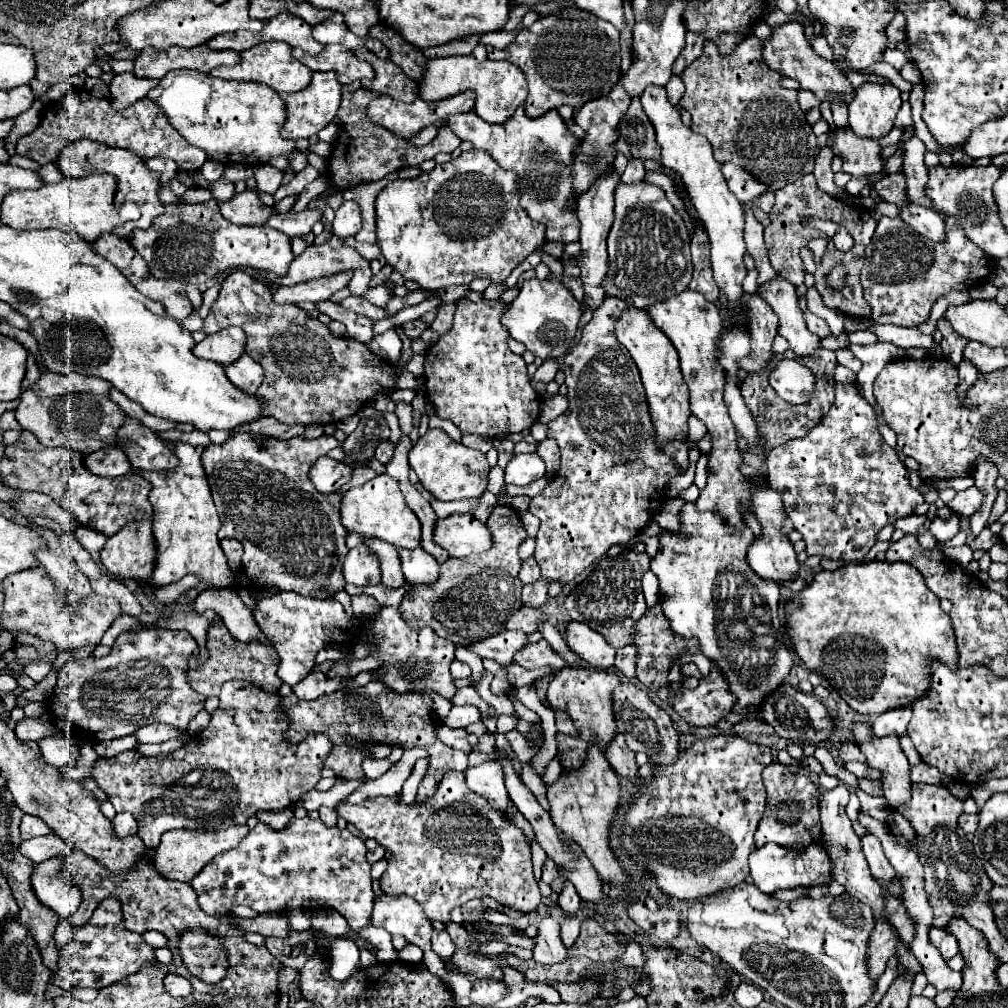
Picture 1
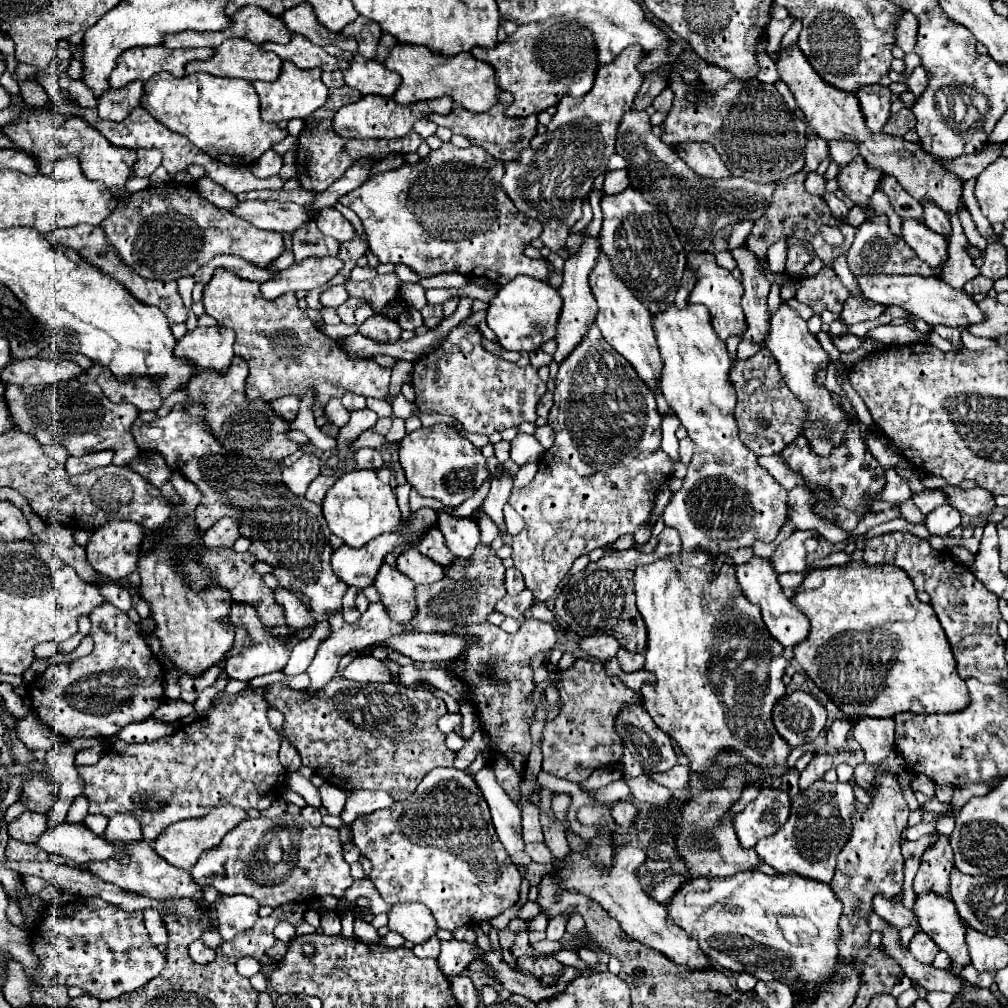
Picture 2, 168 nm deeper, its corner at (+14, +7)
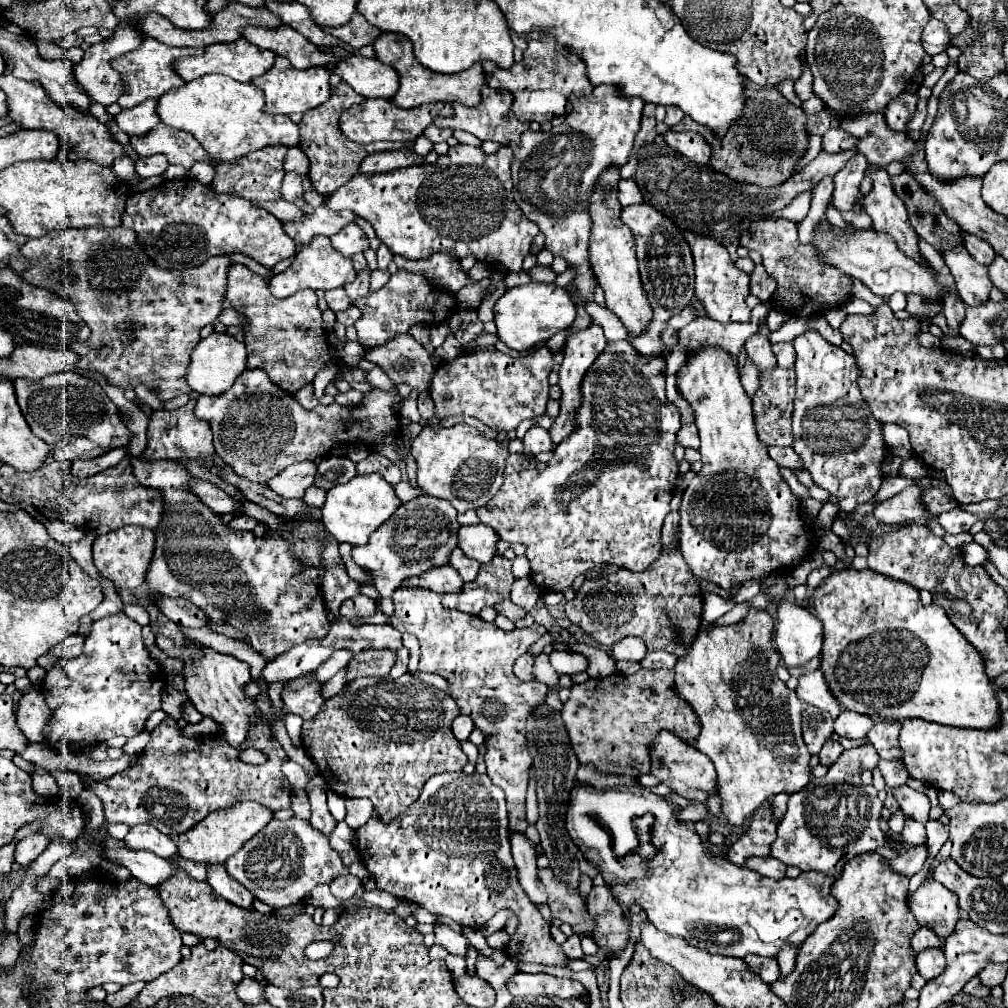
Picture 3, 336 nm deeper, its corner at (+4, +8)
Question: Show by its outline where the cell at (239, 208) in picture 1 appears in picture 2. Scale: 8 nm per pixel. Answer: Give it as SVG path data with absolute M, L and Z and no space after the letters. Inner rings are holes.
M250 200L250 202L240 202L230 212L234 216L240 216L252 222L258 228L274 230L274 232L288 232L290 236L294 234L296 228L300 228L310 218L304 206L298 206L292 202Z

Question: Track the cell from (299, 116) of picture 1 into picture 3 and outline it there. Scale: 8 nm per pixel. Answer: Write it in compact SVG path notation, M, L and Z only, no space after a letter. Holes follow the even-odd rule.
M276 57L274 67L270 67L270 71L266 71L266 75L254 77L252 85L260 87L264 91L266 103L264 103L264 111L278 115L290 115L290 113L306 113L314 107L318 107L320 103L324 103L330 97L330 85L328 85L328 69L326 67L310 67L310 69L294 69L290 65L290 61L286 61L284 57Z

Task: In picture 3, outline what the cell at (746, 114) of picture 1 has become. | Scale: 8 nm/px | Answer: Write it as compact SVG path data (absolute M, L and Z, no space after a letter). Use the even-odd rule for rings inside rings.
M746 89L746 109L744 117L738 125L730 127L728 135L724 139L716 139L708 127L702 127L700 123L694 123L690 117L684 117L674 131L694 131L700 133L706 143L712 147L710 167L714 171L724 173L726 177L740 181L740 183L754 183L758 187L776 187L782 185L794 171L796 163L802 159L806 147L808 147L808 135L806 135L806 115L800 107L792 105L782 93L776 89Z

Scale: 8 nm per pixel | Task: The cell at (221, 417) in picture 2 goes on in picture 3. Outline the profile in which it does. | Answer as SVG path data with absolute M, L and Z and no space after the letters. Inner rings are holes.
M246 369L230 387L230 391L218 395L218 397L208 397L200 395L196 401L196 411L194 415L198 419L204 419L210 423L212 433L214 433L214 445L216 453L224 459L226 465L230 465L240 477L246 477L254 483L266 483L270 477L278 475L284 471L288 465L300 463L300 461L316 461L318 457L326 457L332 447L340 445L350 445L350 443L362 443L370 447L370 451L384 455L390 461L400 461L398 453L398 439L400 439L400 417L394 415L394 405L400 401L398 391L382 391L374 387L372 391L364 393L364 399L354 405L354 407L344 407L338 403L332 403L328 407L314 407L314 411L306 411L294 395L282 391L280 387L274 387L270 383L268 375L260 369Z

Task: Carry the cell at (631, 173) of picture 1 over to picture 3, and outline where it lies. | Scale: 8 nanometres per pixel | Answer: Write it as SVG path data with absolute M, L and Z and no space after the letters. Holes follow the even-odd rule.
M622 179L620 181L620 185L618 185L618 201L622 203L622 207L644 203L644 197L642 197L642 193L640 193L634 179Z

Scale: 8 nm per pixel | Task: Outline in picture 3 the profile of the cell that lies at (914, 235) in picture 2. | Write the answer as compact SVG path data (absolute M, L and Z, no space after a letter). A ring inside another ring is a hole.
M954 247L942 253L946 265L952 271L958 293L966 305L982 305L990 301L990 277L988 267L970 259L970 253L964 247Z

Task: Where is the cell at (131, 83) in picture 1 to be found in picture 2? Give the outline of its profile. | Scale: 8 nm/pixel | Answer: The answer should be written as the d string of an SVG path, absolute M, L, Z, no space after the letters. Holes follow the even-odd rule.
M134 80L132 84L128 84L128 88L108 86L108 90L104 90L104 94L98 98L98 106L96 106L98 116L104 120L120 122L132 112L132 108L140 104L140 96L142 96L140 80Z

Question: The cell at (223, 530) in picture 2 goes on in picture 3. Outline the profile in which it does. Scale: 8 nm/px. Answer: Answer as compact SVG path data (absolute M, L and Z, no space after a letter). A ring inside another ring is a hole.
M240 515L240 517L234 517L230 523L228 523L228 527L232 527L232 529L236 529L236 531L252 531L254 527L256 527L256 519L252 519L252 517L248 517L248 515Z

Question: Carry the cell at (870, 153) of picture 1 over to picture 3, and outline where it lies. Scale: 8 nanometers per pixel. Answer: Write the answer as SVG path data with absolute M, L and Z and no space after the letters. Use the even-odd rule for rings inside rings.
M868 167L866 175L874 181L874 189L864 197L864 211L872 217L872 227L878 233L888 233L914 261L926 263L918 249L918 235L910 225L902 199L892 189L888 173Z

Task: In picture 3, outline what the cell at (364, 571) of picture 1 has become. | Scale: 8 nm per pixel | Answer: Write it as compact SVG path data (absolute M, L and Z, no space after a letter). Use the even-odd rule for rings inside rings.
M420 495L408 503L402 503L398 511L382 525L374 535L370 535L368 543L352 549L352 559L372 575L376 589L382 597L390 597L392 591L400 587L404 579L414 575L422 575L434 567L448 565L450 553L458 545L458 521L456 511L448 501Z

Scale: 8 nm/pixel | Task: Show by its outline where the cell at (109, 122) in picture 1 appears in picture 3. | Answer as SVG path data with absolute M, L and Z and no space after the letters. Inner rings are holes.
M160 123L154 131L150 131L144 137L130 137L130 143L142 157L162 153L166 155L168 163L182 165L184 169L190 169L198 161L214 161L206 155L202 145L190 133L166 127L164 123Z

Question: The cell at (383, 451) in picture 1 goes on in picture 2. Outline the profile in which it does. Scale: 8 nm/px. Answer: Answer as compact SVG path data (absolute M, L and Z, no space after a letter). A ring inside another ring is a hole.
M360 448L356 452L356 468L380 468L382 466L382 456L374 448Z

